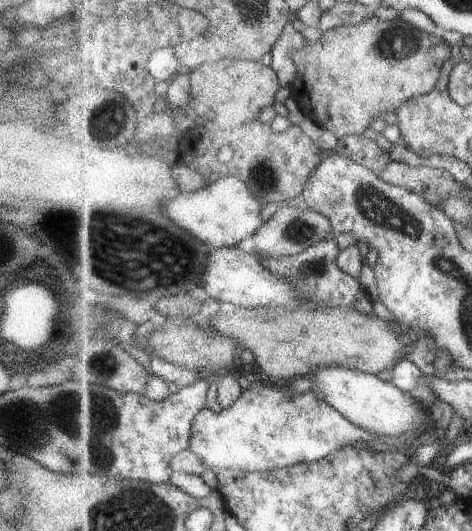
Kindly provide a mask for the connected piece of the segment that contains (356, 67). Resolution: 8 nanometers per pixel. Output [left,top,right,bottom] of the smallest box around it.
[290,16,454,139]

